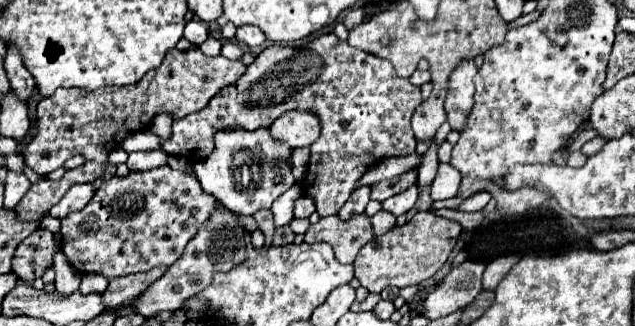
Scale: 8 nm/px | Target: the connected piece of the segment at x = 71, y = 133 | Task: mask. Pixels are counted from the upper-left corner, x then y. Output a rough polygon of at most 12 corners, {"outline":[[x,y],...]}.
{"outline":[[170,49],[134,85],[56,89],[22,153],[48,175],[108,153],[158,113],[200,111],[244,63]]}

